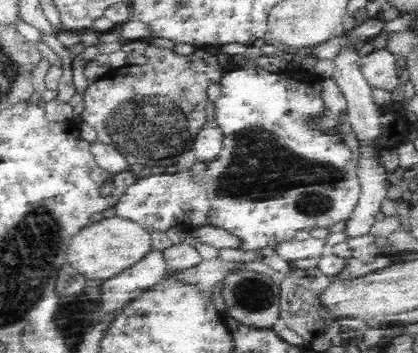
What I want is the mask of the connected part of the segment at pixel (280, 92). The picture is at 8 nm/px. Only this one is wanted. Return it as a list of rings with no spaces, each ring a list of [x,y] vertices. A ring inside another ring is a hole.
[[[254,65],[239,67],[233,70],[228,70],[220,78],[218,82],[221,85],[221,96],[215,102],[215,117],[221,134],[223,137],[223,148],[219,156],[215,160],[208,163],[197,162],[189,169],[177,171],[175,174],[156,173],[148,177],[138,176],[135,184],[128,186],[125,194],[119,199],[119,202],[114,206],[117,216],[121,218],[137,222],[147,232],[154,231],[165,232],[167,228],[179,228],[189,232],[196,226],[217,226],[229,231],[233,236],[240,238],[241,251],[259,251],[261,248],[275,248],[279,242],[285,242],[295,237],[299,230],[311,231],[314,228],[326,228],[337,222],[347,221],[352,215],[353,210],[358,203],[360,196],[360,181],[356,168],[358,161],[353,158],[353,151],[342,141],[341,137],[333,136],[321,132],[321,130],[313,129],[310,122],[306,122],[307,115],[317,115],[323,110],[323,97],[321,93],[322,79],[315,74],[304,72],[301,69],[286,68],[280,70],[265,70]]]

